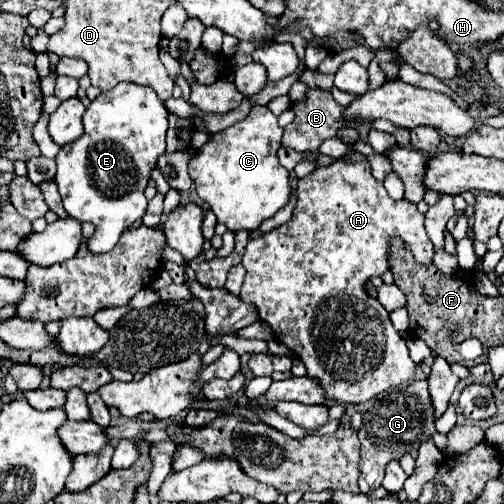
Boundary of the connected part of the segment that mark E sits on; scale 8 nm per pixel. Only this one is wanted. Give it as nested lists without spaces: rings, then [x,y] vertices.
[[[121,82],[109,92],[101,92],[83,114],[85,134],[73,144],[65,144],[57,154],[55,182],[63,206],[71,218],[95,224],[97,232],[89,240],[91,252],[109,252],[119,236],[147,212],[143,194],[157,156],[165,152],[167,108],[149,86]]]

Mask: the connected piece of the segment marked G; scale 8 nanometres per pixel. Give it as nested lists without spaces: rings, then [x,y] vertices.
[[[413,380],[397,392],[383,392],[379,394],[373,406],[369,406],[363,412],[363,426],[359,430],[359,440],[361,440],[361,476],[359,476],[359,488],[361,492],[369,492],[375,486],[381,486],[385,466],[393,458],[401,458],[405,452],[411,452],[413,448],[419,448],[423,440],[433,436],[437,440],[437,448],[445,450],[447,448],[447,436],[437,434],[433,430],[433,406],[429,400],[427,392],[427,382]]]

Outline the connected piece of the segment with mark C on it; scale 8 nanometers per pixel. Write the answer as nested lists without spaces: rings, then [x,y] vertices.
[[[253,106],[247,118],[229,126],[223,132],[209,136],[209,142],[197,150],[197,154],[189,160],[189,176],[193,178],[195,190],[199,198],[203,198],[209,208],[215,212],[217,220],[225,224],[229,230],[255,230],[263,220],[273,218],[277,210],[281,210],[291,196],[289,172],[279,164],[277,150],[281,148],[283,128],[277,124],[277,116],[267,106]]]

